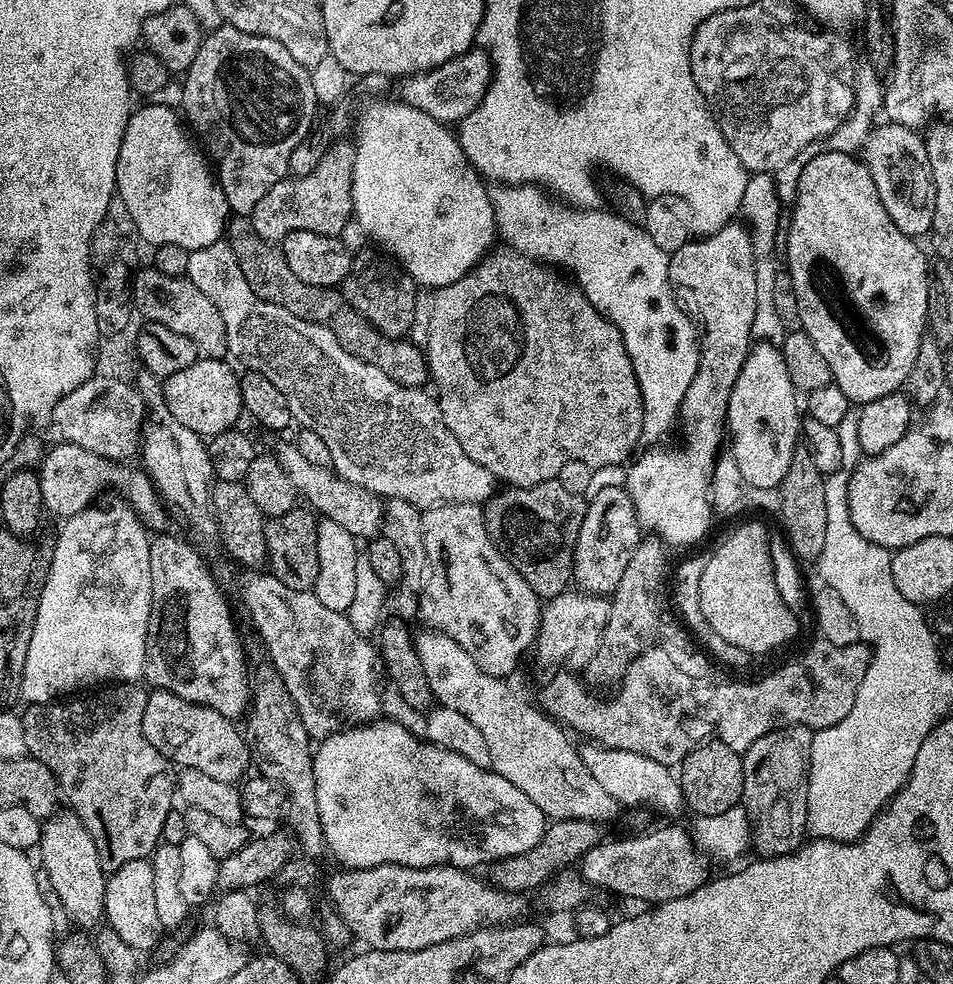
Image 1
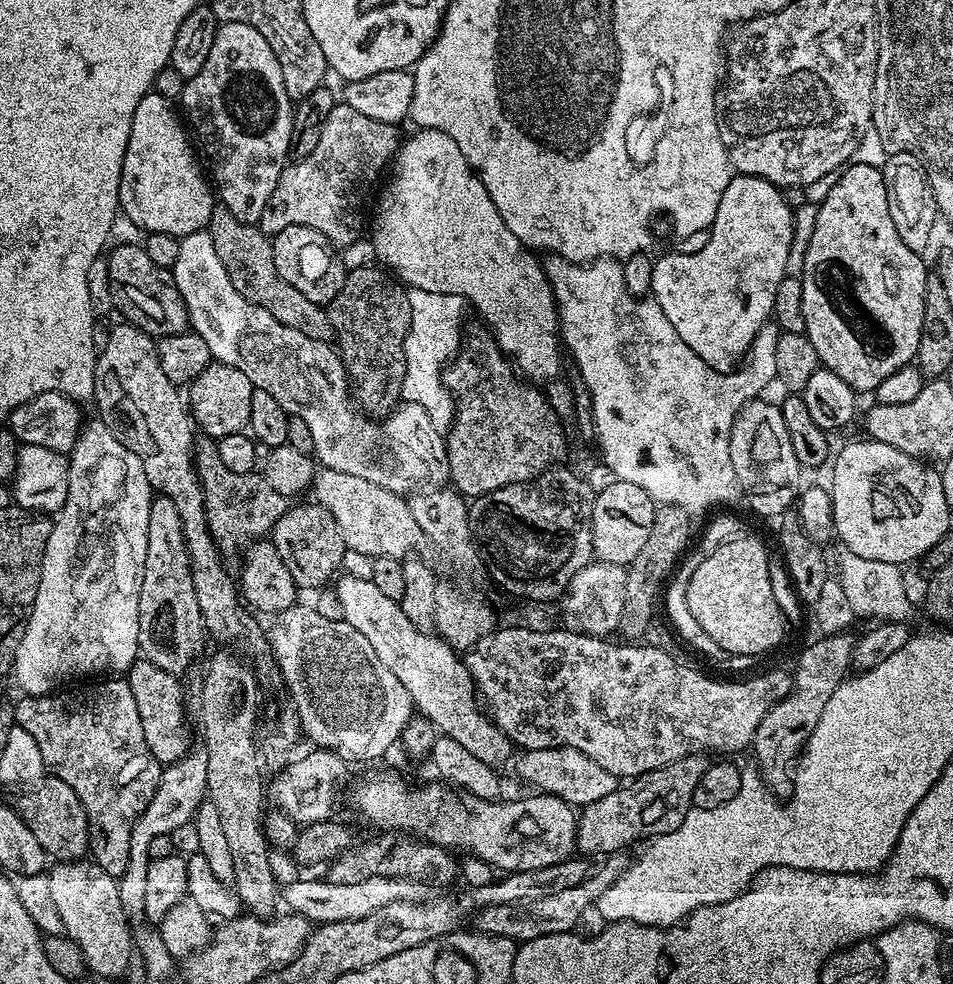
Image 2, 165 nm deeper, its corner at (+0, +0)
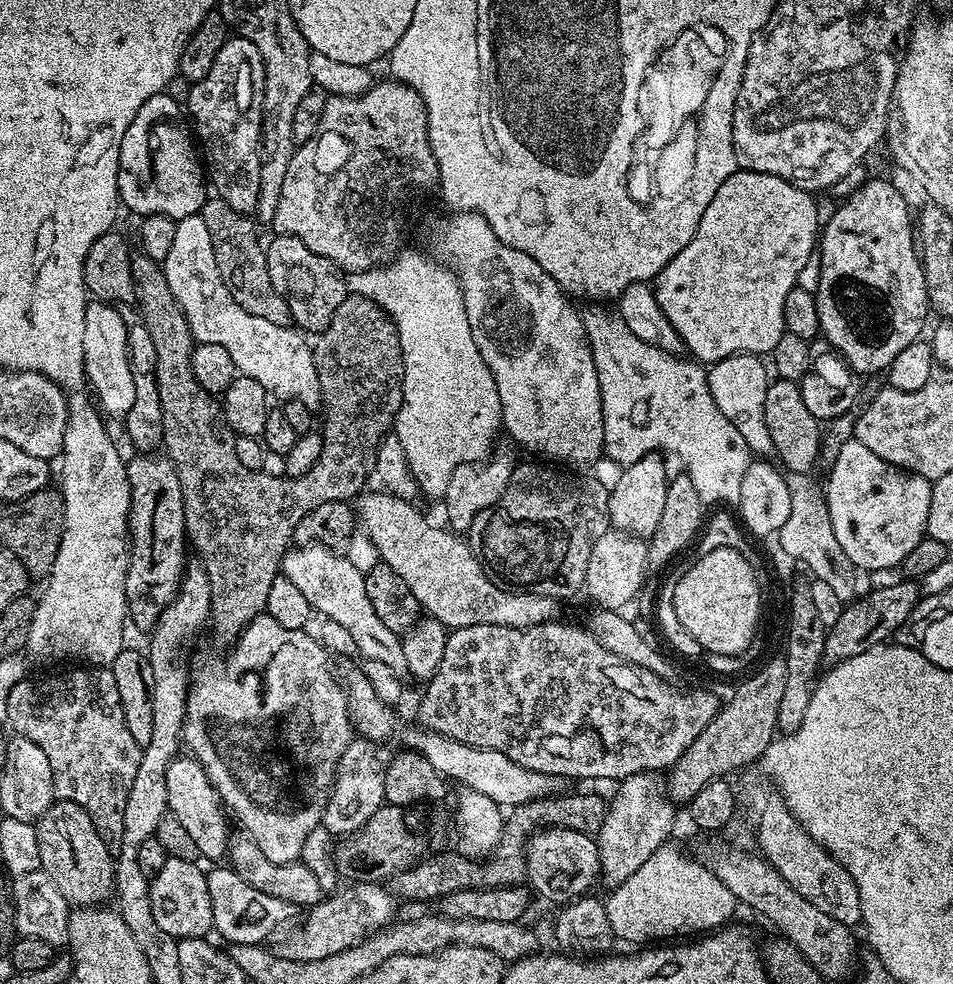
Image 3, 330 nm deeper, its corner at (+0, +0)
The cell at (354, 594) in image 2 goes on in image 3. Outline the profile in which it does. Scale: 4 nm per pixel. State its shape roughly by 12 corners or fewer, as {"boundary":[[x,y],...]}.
{"boundary":[[292,546],[279,571],[365,661],[405,671],[401,637],[374,614],[347,555]]}

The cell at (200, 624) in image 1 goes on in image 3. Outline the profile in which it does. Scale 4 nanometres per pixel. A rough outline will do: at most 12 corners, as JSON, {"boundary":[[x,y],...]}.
{"boundary":[[164,454],[127,461],[126,598],[155,629],[186,571],[184,499]]}

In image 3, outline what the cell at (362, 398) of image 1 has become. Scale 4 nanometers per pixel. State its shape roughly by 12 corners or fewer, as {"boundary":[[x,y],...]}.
{"boundary":[[200,215],[162,267],[199,343],[218,342],[269,397],[321,407],[295,327],[254,318],[218,274]]}

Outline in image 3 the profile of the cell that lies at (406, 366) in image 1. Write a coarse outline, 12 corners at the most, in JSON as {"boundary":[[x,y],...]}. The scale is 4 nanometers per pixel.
{"boundary":[[219,198],[198,215],[234,302],[291,325],[257,225]]}

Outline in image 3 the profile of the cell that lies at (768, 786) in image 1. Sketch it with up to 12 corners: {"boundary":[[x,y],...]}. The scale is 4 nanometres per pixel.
{"boundary":[[913,581],[865,591],[827,629],[828,662],[895,637],[921,599]]}

